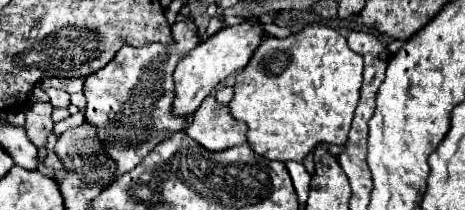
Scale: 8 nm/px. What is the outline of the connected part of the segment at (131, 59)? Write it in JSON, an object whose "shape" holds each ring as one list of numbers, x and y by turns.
{"shape":[[176,21,172,27,172,39,172,45,150,43,138,49,124,45,106,67,86,77,86,121,98,127,106,153,118,165,118,175,132,171,160,141,188,125,188,121,174,117,170,111,174,101,172,73,176,63,198,45,198,29,194,21]]}

